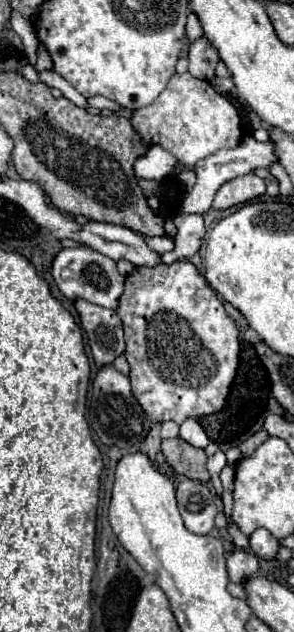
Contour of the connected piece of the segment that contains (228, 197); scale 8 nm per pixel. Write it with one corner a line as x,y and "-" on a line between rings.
241,175
227,181
213,199
213,209
229,209
253,201
265,193
265,181
257,175

